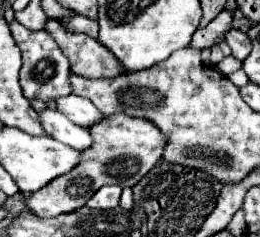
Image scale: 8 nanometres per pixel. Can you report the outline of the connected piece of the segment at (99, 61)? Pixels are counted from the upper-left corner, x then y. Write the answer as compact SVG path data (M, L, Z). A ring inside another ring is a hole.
M49 19L43 29L65 53L73 73L87 79L113 79L123 73L121 65L117 65L117 59L97 39L81 33L69 33L55 19Z

